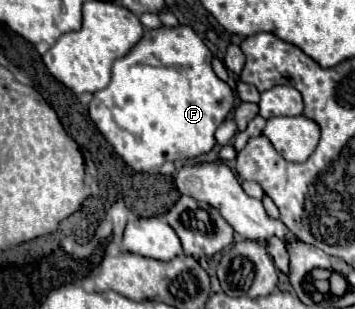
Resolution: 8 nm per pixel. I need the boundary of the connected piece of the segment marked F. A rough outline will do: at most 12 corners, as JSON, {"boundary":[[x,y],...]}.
{"boundary":[[190,27],[146,29],[88,111],[134,171],[196,159],[234,93]]}

